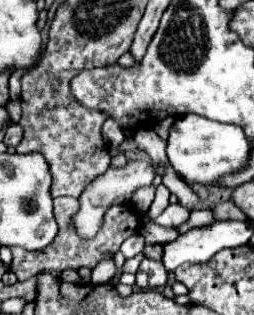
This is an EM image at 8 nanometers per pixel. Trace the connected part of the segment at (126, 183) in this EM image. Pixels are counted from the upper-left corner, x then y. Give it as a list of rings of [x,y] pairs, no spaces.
[[[128,161],[124,167],[110,167],[104,175],[96,177],[82,193],[80,197],[80,211],[76,213],[74,217],[74,225],[76,225],[76,231],[82,239],[90,239],[98,233],[100,225],[102,225],[102,217],[104,213],[112,207],[112,205],[122,205],[122,203],[130,203],[132,199],[132,193],[140,187],[146,187],[146,185],[152,185],[156,177],[156,169],[152,163],[148,161]]]

